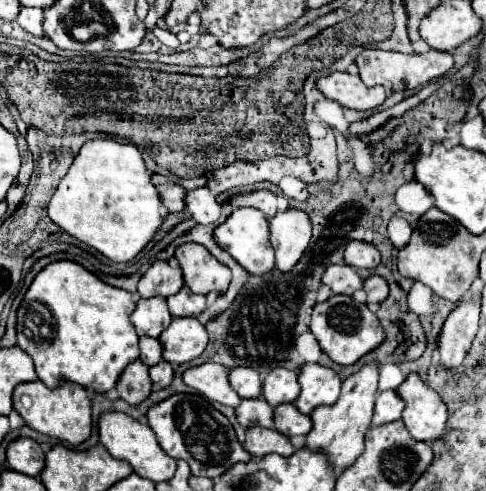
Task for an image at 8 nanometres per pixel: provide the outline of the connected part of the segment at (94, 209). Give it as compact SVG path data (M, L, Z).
M114 139L86 141L80 153L76 155L70 171L60 181L54 197L48 203L48 215L62 231L98 249L102 255L116 263L134 259L140 253L140 249L154 237L166 213L168 211L162 207L158 199L156 187L150 183L150 173L142 161L138 147L132 143L118 143Z

